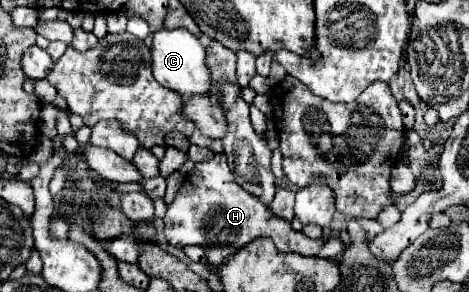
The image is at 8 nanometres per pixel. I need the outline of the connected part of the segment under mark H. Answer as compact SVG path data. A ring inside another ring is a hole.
M216 154L208 162L200 162L184 180L168 212L164 216L164 234L166 240L184 248L188 244L198 244L206 248L206 256L214 266L220 266L224 258L232 256L238 248L246 246L258 236L270 236L278 250L282 252L300 252L304 256L314 256L326 244L326 238L308 238L304 232L298 232L290 226L288 220L276 216L270 206L266 206L254 194L246 194L242 186L236 184L232 170L226 164L226 154ZM208 246L230 246L230 252L210 252Z

